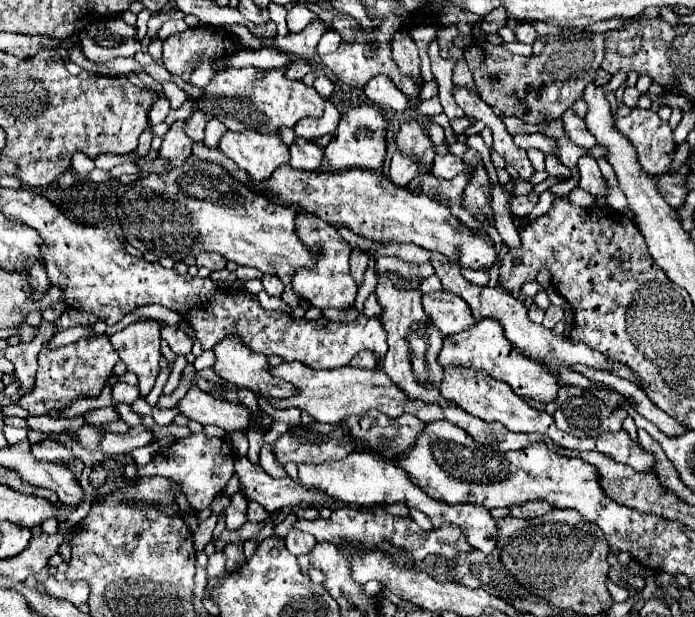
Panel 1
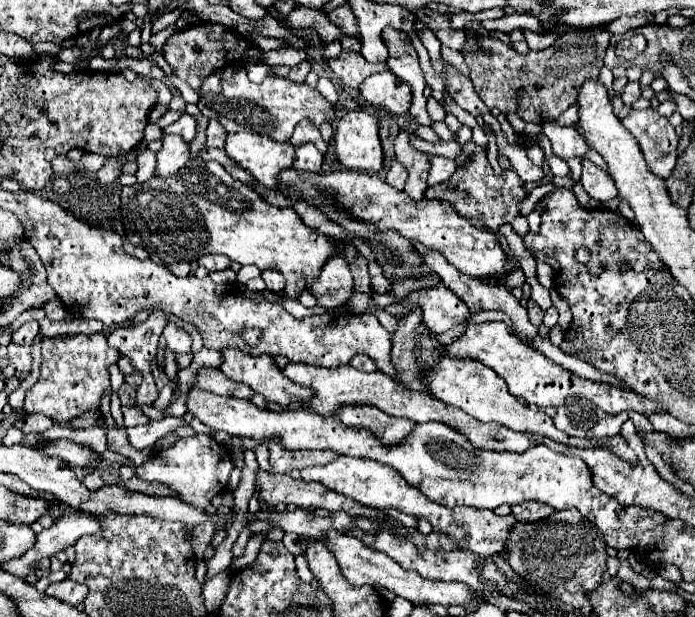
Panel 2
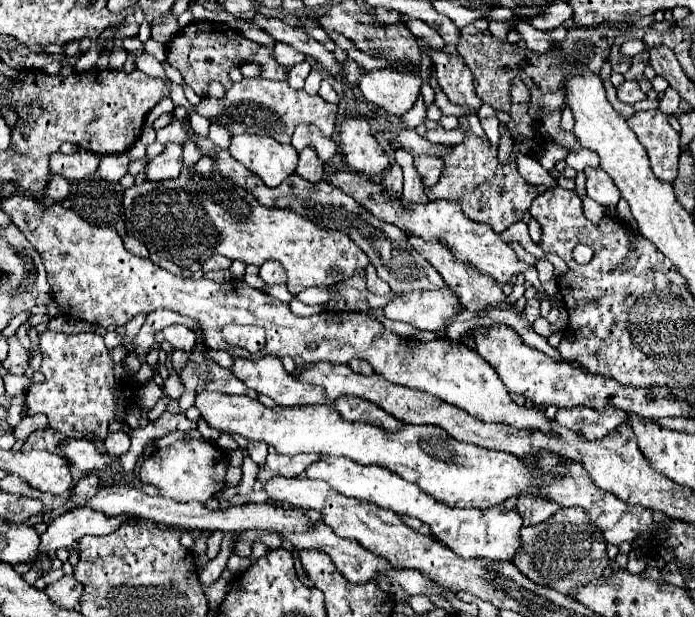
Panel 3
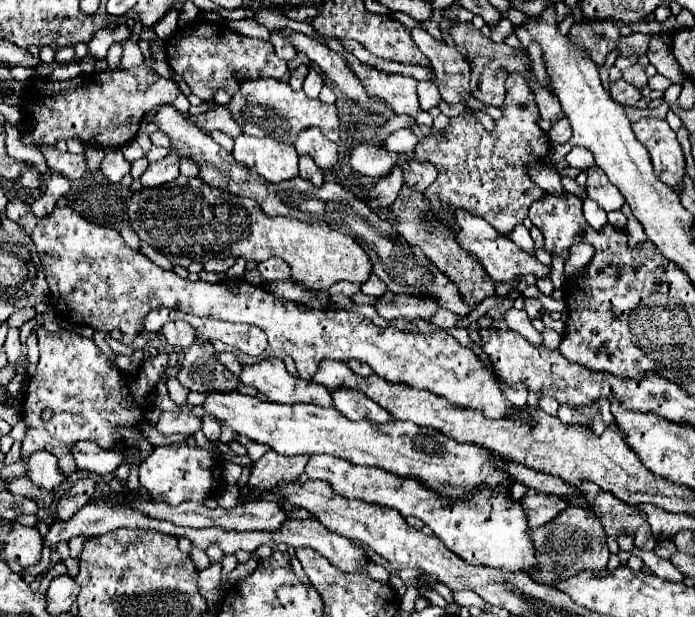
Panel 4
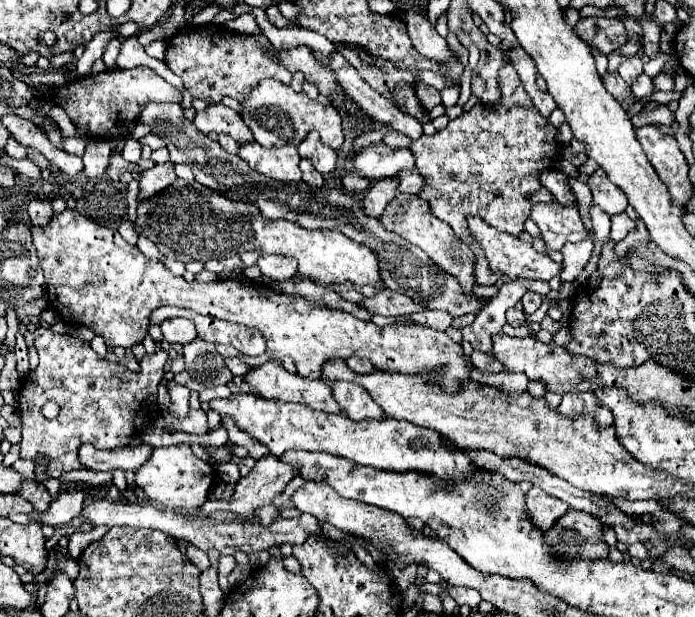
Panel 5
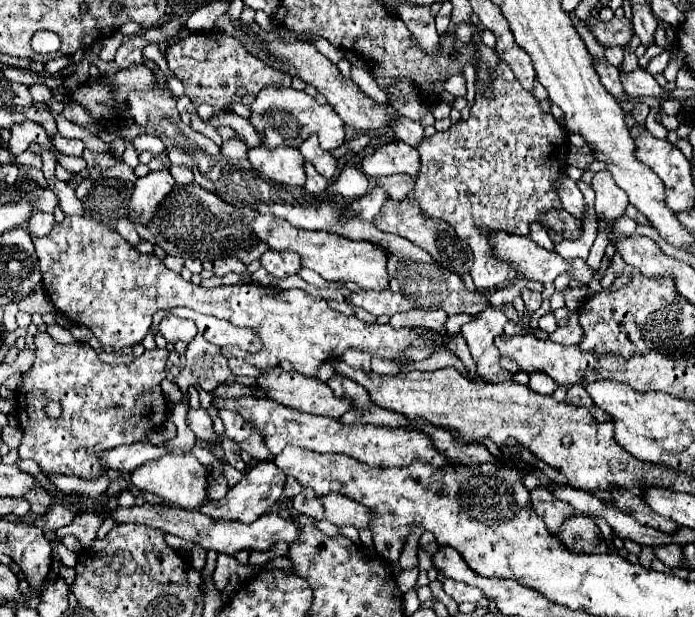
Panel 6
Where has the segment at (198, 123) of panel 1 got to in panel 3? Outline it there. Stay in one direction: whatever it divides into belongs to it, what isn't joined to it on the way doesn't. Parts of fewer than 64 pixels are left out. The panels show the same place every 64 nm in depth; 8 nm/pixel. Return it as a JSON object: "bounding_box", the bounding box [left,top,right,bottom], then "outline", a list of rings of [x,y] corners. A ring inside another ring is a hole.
{"bounding_box":[156,118,190,144],"outline":[[[188,118],[174,120],[172,124],[168,124],[166,128],[156,132],[158,134],[158,142],[160,144],[168,144],[168,142],[180,142],[180,144],[184,144],[188,140],[188,132],[190,132],[186,128],[190,128],[190,120]]]}

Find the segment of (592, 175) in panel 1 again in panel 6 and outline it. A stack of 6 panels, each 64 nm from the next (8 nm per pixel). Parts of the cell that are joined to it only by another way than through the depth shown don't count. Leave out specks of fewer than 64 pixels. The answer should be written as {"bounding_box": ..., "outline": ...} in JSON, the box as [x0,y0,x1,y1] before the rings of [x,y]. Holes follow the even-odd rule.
{"bounding_box":[592,170,628,224],"outline":[[[600,170],[592,178],[592,188],[596,192],[596,216],[608,220],[610,224],[626,212],[628,206],[628,196],[626,192],[616,186],[612,176],[608,176],[606,170]]]}

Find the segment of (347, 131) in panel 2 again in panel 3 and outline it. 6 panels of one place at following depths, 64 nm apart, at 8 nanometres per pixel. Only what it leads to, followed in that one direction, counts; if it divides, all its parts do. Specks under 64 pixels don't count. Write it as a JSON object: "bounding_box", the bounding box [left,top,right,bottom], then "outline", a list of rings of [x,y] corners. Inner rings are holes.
{"bounding_box":[340,116,388,176],"outline":[[[346,116],[340,124],[340,150],[348,168],[376,176],[388,166],[388,156],[370,132],[366,116]]]}

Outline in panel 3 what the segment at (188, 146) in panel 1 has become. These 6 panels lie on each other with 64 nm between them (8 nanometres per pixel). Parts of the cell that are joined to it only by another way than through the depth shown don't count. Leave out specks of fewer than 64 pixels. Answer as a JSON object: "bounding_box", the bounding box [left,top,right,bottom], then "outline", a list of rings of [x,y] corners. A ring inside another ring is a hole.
{"bounding_box":[146,142,182,180],"outline":[[[170,142],[166,144],[164,152],[158,154],[156,158],[150,160],[148,168],[146,168],[146,174],[148,174],[148,180],[166,180],[166,178],[176,178],[180,174],[180,168],[182,168],[182,144],[176,144],[176,142]]]}

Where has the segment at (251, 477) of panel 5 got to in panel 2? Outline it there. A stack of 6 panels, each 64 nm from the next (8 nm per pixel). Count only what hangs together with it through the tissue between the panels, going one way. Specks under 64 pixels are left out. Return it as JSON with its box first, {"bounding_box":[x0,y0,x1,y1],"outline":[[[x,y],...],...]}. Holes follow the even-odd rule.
{"bounding_box":[268,438,340,474],"outline":[[[280,438],[268,442],[270,448],[270,464],[276,474],[286,474],[290,468],[306,468],[316,464],[328,464],[336,460],[340,454],[334,450],[288,450],[280,444]]]}

